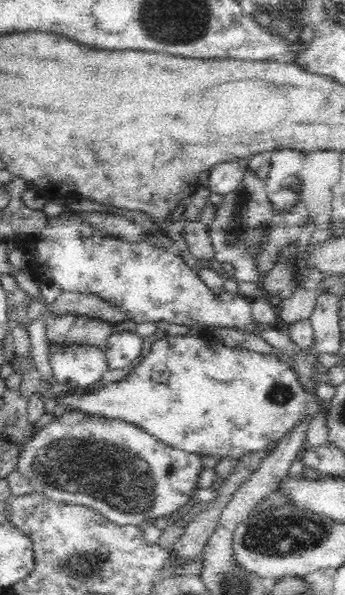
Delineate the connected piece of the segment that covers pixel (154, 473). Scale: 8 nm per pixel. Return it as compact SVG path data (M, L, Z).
M68 410L61 416L55 416L54 421L45 425L37 433L34 433L32 439L24 444L24 449L22 449L22 453L19 455L17 470L30 480L30 485L33 487L34 492L43 493L52 501L91 507L108 521L119 526L145 526L154 522L155 519L164 519L164 517L172 517L178 511L183 512L192 504L194 491L200 489L200 473L206 469L204 457L204 454L175 448L170 446L170 444L162 442L161 439L154 437L149 431L138 426L138 424L118 418L110 418L107 415L90 414L90 412L80 410Z

